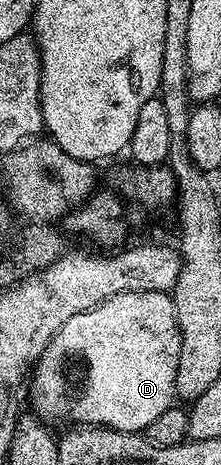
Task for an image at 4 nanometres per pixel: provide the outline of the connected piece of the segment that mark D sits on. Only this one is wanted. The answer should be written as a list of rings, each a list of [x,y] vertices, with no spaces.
[[[140,291],[139,293],[121,293],[115,297],[110,297],[104,304],[98,305],[95,309],[90,309],[86,313],[80,315],[72,315],[72,319],[68,319],[68,323],[64,323],[64,327],[56,334],[54,338],[48,343],[48,347],[44,347],[44,351],[39,355],[36,364],[32,369],[32,377],[34,373],[34,409],[33,412],[37,414],[43,422],[51,423],[50,421],[70,421],[66,423],[73,423],[75,426],[81,427],[84,425],[97,425],[104,429],[115,429],[116,431],[124,431],[125,433],[142,433],[152,423],[152,419],[157,419],[160,415],[164,415],[164,411],[168,411],[176,401],[176,394],[174,388],[176,387],[176,369],[178,367],[178,356],[180,355],[180,343],[182,342],[182,332],[178,329],[176,323],[176,307],[174,306],[174,298],[170,293],[157,293],[156,291]]]

